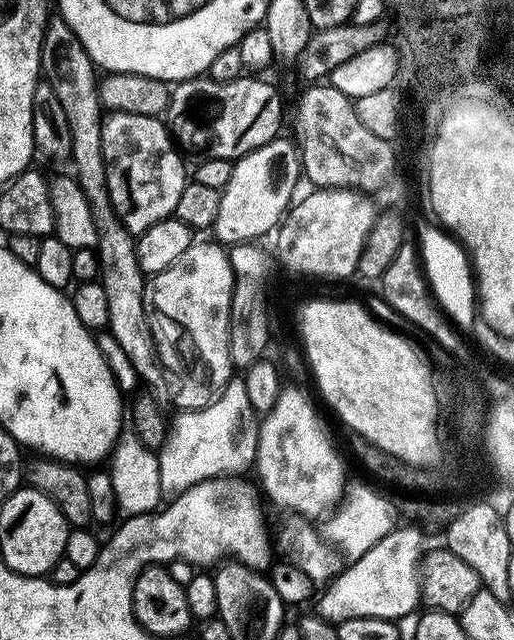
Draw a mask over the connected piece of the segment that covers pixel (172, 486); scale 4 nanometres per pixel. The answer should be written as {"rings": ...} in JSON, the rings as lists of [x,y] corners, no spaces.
{"rings":[[[232,377],[226,383],[226,388],[220,392],[207,407],[201,407],[199,411],[183,410],[178,416],[172,428],[169,430],[166,443],[163,445],[162,450],[157,452],[157,459],[159,463],[160,485],[162,486],[162,494],[166,497],[177,497],[185,493],[188,489],[192,489],[197,483],[203,483],[205,479],[221,479],[223,477],[238,477],[246,471],[255,466],[258,458],[258,423],[256,422],[256,412],[252,404],[249,403],[248,389],[246,388],[246,380],[242,377]]]}

